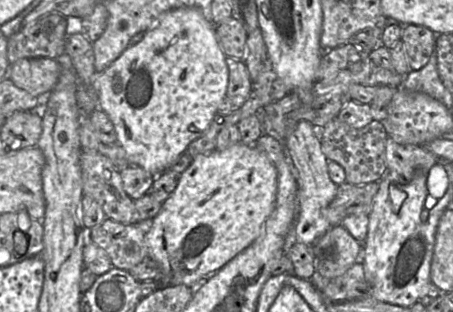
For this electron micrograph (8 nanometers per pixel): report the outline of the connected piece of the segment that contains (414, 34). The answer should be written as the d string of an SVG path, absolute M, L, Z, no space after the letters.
M406 25L402 28L401 40L411 71L418 71L427 65L436 48L433 31L420 25Z

